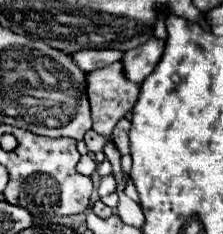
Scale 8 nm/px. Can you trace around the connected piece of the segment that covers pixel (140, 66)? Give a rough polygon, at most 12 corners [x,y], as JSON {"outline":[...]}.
{"outline":[[164,40],[124,52],[124,76],[140,84],[160,62]]}

